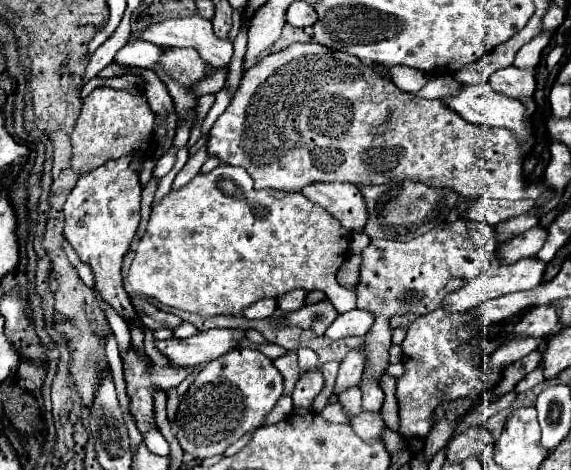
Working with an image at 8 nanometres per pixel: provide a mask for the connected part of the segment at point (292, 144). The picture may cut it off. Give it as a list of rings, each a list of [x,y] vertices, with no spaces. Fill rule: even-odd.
[[[291,43],[289,47],[281,49],[279,53],[271,53],[267,57],[263,57],[257,65],[253,65],[251,69],[247,69],[247,73],[241,79],[241,85],[237,89],[237,93],[233,95],[229,107],[225,109],[225,113],[215,121],[215,125],[209,131],[209,141],[207,141],[207,149],[209,155],[219,157],[221,161],[229,163],[229,165],[237,165],[243,167],[255,181],[255,185],[259,189],[265,187],[273,187],[279,191],[287,191],[287,193],[295,193],[301,191],[305,185],[311,183],[329,183],[329,181],[339,181],[339,183],[351,183],[355,187],[363,187],[363,185],[383,185],[383,183],[391,183],[391,181],[403,181],[403,179],[411,179],[411,181],[421,181],[425,185],[433,185],[433,187],[449,187],[455,189],[461,197],[499,197],[499,199],[537,199],[547,185],[539,183],[539,185],[527,185],[523,179],[523,169],[521,169],[521,155],[523,155],[523,147],[533,145],[533,139],[527,141],[527,145],[519,145],[519,141],[515,141],[515,135],[507,129],[497,129],[497,127],[483,127],[483,125],[471,125],[469,121],[463,121],[463,117],[459,117],[453,109],[449,109],[443,101],[435,99],[423,99],[417,97],[413,93],[405,93],[399,87],[395,87],[395,83],[383,75],[379,75],[377,71],[373,71],[371,67],[367,67],[365,63],[361,63],[357,57],[351,57],[343,51],[333,51],[327,49],[321,43]]]

